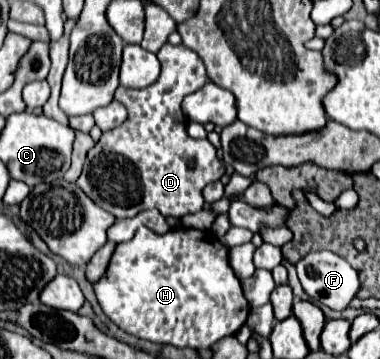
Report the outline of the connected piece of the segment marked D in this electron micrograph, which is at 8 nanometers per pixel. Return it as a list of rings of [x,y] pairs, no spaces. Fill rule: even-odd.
[[[166,43],[160,49],[160,63],[162,63],[162,73],[154,85],[150,85],[146,89],[126,89],[126,87],[116,89],[114,99],[124,103],[124,107],[128,109],[128,119],[120,127],[106,131],[102,135],[102,139],[90,149],[90,153],[86,157],[84,171],[78,179],[78,187],[96,205],[100,205],[108,213],[112,213],[116,219],[136,217],[140,211],[154,209],[154,207],[166,217],[182,219],[184,215],[190,215],[190,213],[196,213],[202,209],[202,205],[204,205],[202,189],[208,183],[220,181],[220,177],[226,173],[224,163],[216,155],[216,147],[208,139],[188,137],[186,117],[180,109],[182,99],[186,95],[198,91],[208,81],[204,63],[192,49],[188,49],[184,45],[170,45],[170,43]],[[190,159],[196,161],[194,169],[188,167]]]

